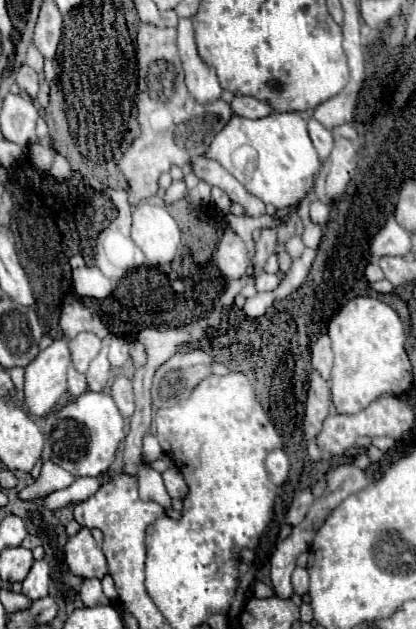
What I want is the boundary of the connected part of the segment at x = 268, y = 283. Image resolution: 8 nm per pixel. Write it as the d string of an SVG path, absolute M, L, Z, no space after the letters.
M260 274L254 280L254 284L256 284L258 292L270 292L270 290L274 290L280 284L280 278L276 274Z

